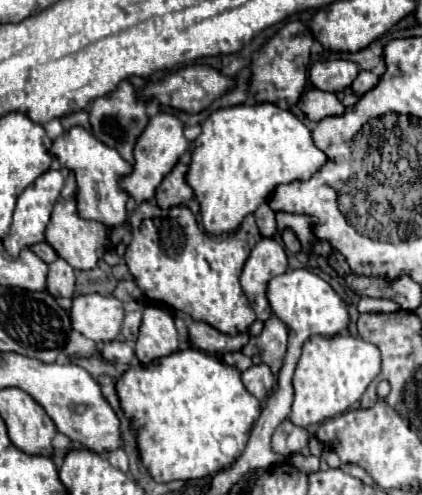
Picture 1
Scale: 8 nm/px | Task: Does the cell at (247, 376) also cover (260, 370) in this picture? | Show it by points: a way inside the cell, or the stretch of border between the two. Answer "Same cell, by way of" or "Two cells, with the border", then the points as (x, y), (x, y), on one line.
Same cell, by way of (254, 376)

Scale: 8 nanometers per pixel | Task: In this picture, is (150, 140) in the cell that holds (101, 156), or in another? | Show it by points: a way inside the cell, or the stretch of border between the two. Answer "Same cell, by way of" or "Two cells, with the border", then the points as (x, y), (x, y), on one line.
Two cells, with the border (129, 197), (128, 192), (122, 190), (120, 182), (126, 176), (128, 176), (128, 174), (132, 173), (133, 165)

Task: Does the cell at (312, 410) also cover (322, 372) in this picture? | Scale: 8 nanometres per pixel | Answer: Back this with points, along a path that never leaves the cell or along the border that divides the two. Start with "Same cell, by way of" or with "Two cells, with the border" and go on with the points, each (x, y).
Same cell, by way of (320, 391)

